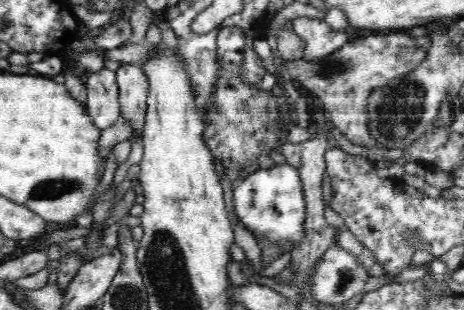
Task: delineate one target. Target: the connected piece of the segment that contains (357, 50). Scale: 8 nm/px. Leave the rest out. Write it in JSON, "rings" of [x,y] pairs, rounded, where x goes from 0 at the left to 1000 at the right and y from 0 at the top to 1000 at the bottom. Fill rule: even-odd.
{"rings":[[[836,103],[797,110],[784,123],[748,132],[735,158],[713,181],[683,200],[623,194],[616,219],[623,245],[664,303],[692,319],[696,361],[703,361],[720,406],[744,435],[761,468],[810,471],[795,429],[791,342],[795,310],[808,284],[838,271],[860,245],[890,232],[929,155],[920,119],[894,123],[879,103]]]}

